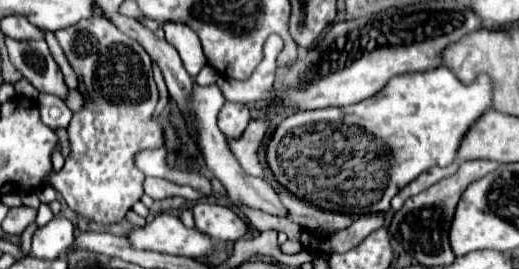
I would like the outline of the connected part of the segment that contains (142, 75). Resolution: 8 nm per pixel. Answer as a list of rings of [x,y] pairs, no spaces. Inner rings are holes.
[[[91,16],[69,28],[57,30],[55,38],[79,78],[79,90],[83,94],[85,106],[83,110],[75,112],[69,122],[69,156],[65,158],[65,166],[59,172],[51,172],[47,182],[65,198],[73,212],[79,212],[101,224],[121,222],[127,210],[143,196],[145,174],[135,166],[135,156],[141,150],[165,148],[165,130],[155,116],[159,96],[153,80],[151,58],[135,38],[129,38],[117,30],[117,26],[113,26],[113,22],[109,22],[105,16]]]

